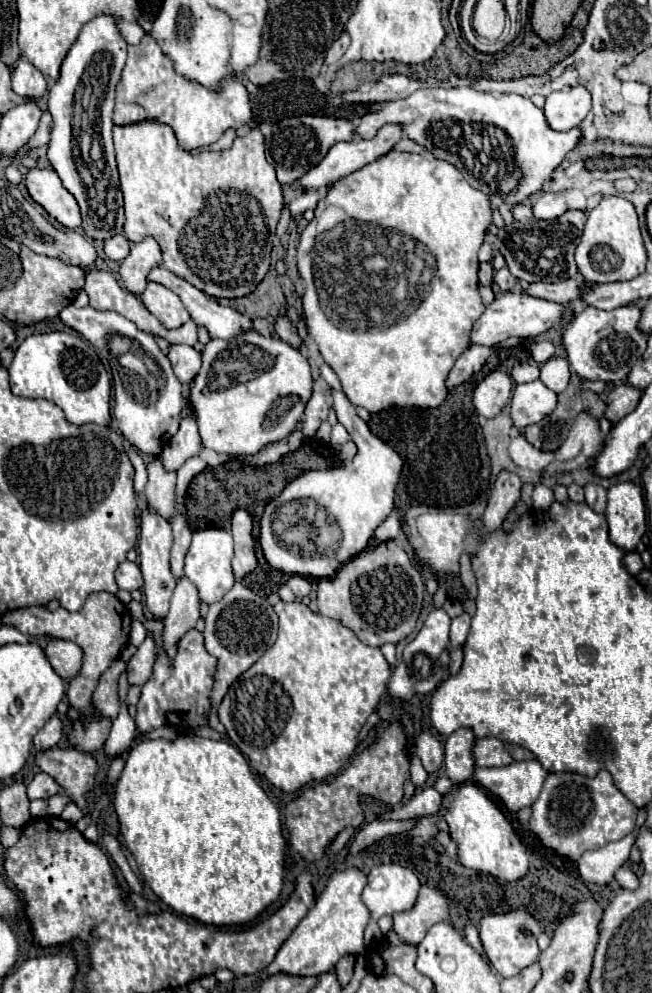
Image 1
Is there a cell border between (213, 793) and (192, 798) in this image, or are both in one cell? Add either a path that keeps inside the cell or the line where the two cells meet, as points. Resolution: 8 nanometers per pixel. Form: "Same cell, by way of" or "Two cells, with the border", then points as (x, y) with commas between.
Same cell, by way of (194, 792)

